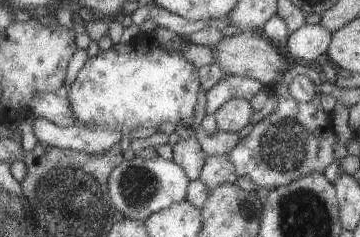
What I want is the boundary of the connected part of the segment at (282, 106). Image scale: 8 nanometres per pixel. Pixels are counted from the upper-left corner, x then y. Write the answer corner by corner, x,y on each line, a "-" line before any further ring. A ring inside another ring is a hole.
298,62
294,64
280,82
276,82
269,91
277,97
278,102
270,114
253,124
252,130
238,140
226,156
234,166
238,178
246,176
257,187
274,189
281,185
288,185
292,180
306,176
311,172
324,172
328,164
332,164
332,144
334,144
334,130
330,114
326,118
324,110
320,108
320,93
318,87
323,83
323,75
317,63
308,64
-
296,74
306,74
317,85
317,93
312,100
300,103
292,100
288,94
289,81

